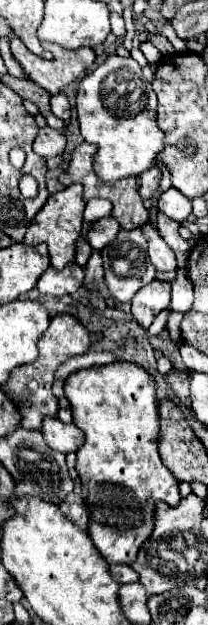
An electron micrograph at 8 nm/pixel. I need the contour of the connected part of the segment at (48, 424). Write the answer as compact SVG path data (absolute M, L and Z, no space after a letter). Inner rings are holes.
M48 417L42 425L44 441L50 449L60 453L76 453L84 445L84 433L72 423L64 425L60 419Z

